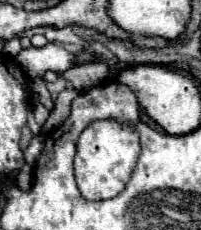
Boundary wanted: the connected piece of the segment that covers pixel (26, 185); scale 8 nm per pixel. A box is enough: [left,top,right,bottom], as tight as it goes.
[16,163,33,191]

